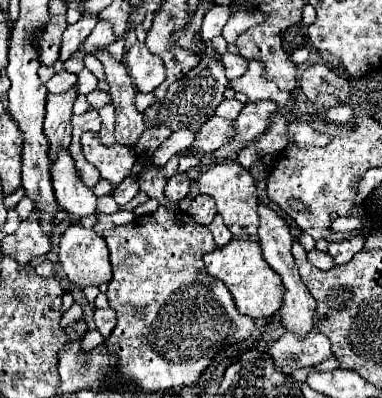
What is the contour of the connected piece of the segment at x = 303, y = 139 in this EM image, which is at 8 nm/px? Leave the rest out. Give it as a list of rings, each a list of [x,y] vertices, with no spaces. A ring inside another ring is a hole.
[[[292,121],[288,125],[288,141],[296,143],[300,147],[304,147],[304,145],[324,147],[331,141],[331,138],[320,131],[315,131],[304,121]]]

